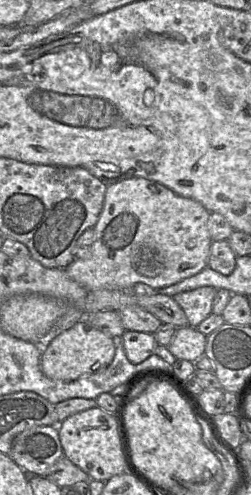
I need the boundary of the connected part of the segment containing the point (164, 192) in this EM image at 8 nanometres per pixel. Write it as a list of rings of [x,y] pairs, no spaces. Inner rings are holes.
[[[137,177],[109,185],[105,194],[103,210],[94,226],[95,240],[91,246],[90,257],[83,259],[75,258],[74,261],[65,268],[65,271],[71,279],[84,286],[88,291],[97,289],[131,290],[137,283],[147,284],[155,290],[172,286],[183,279],[196,275],[208,266],[210,248],[213,242],[209,232],[210,215],[211,212],[200,202],[180,196],[163,184],[153,180]]]

